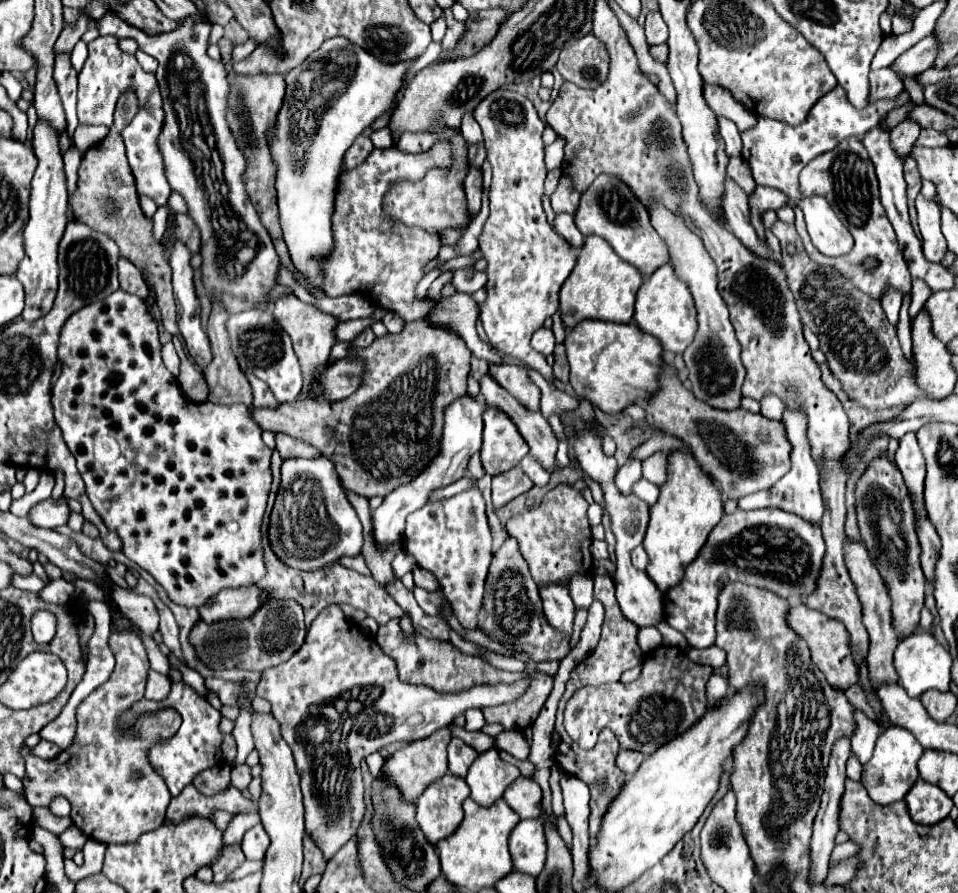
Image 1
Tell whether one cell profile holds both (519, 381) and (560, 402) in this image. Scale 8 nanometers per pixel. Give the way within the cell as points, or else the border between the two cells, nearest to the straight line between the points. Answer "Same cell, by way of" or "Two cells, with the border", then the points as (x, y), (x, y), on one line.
Two cells, with the border (529, 368), (529, 376), (531, 377), (531, 380), (540, 388), (542, 394), (540, 399), (540, 412)

